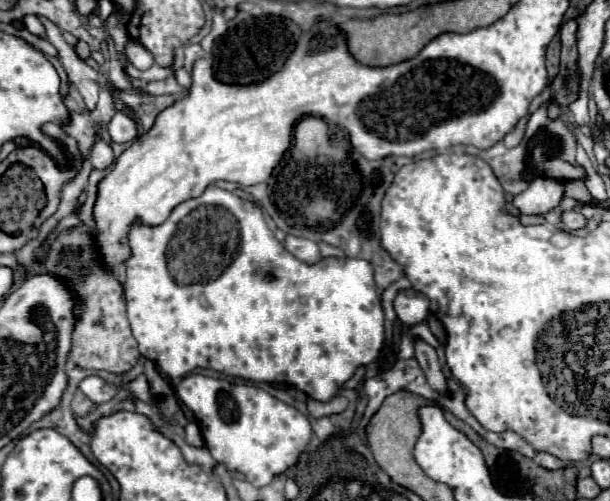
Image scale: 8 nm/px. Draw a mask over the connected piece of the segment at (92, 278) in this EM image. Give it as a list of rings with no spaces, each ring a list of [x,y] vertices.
[[[81,228],[59,232],[55,242],[49,242],[47,258],[43,260],[43,272],[63,280],[77,300],[73,306],[75,326],[71,334],[73,346],[69,352],[69,362],[81,368],[107,370],[113,374],[129,372],[139,362],[141,354],[125,316],[123,286],[105,266],[93,232],[85,232]]]

